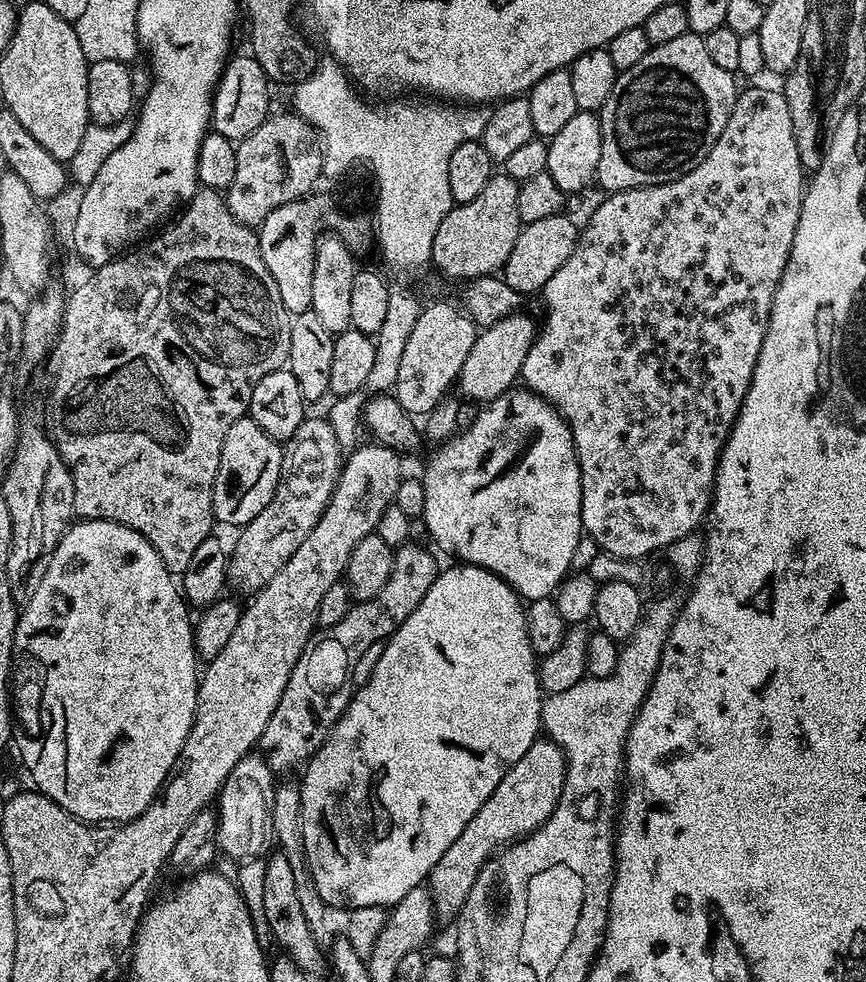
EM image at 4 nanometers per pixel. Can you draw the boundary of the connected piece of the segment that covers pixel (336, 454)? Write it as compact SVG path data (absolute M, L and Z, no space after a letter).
M305 418L298 426L298 430L294 430L294 434L288 439L284 448L280 481L274 490L274 498L270 498L266 510L262 510L258 518L254 518L239 529L237 536L240 537L237 538L236 545L230 548L228 580L231 587L233 584L234 587L248 592L247 594L259 592L266 586L266 582L270 582L270 578L274 578L274 574L278 574L278 570L282 570L282 566L286 566L286 562L290 562L290 554L294 554L294 550L298 550L298 546L306 542L306 534L314 530L318 518L322 518L326 510L328 499L332 497L332 492L336 489L336 480L340 476L342 467L340 444L342 445L341 437L334 434L334 430L324 418L320 420Z

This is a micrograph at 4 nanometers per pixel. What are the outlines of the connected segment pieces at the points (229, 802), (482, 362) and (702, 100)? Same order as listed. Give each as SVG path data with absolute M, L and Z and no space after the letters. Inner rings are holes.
M251 752L241 758L227 775L216 799L216 840L219 851L238 862L263 857L273 845L273 806L276 774L260 755Z
M523 310L511 312L488 328L479 329L474 346L470 346L470 354L466 354L466 362L462 362L458 377L459 395L465 401L487 402L513 387L520 380L526 354L536 343L537 331L537 321L532 321Z
M688 31L682 34L682 38L651 45L642 62L617 75L610 98L606 98L600 107L602 155L598 158L595 183L601 184L605 188L603 191L611 194L623 188L674 182L682 178L682 174L690 174L690 170L710 154L722 130L726 130L726 122L736 105L736 80L733 73L722 70L722 66L710 59L703 36Z

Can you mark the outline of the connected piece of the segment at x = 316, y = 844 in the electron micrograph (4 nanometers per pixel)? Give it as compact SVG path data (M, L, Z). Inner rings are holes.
M463 562L455 566L457 568L448 568L445 572L443 569L437 575L434 586L426 590L426 598L418 602L414 614L410 614L410 618L406 618L406 622L402 622L396 633L389 636L379 649L380 657L377 658L368 681L353 691L346 710L338 718L331 734L325 738L323 746L314 753L311 760L307 761L303 769L304 780L302 779L300 784L302 798L300 829L308 868L317 884L318 894L333 909L336 907L351 910L364 906L387 909L402 898L406 898L410 890L421 887L434 870L434 866L438 866L438 858L442 858L442 854L450 850L454 838L458 838L458 834L466 830L466 822L470 822L470 818L478 814L486 798L494 794L498 782L502 782L502 778L514 766L514 762L518 762L518 758L522 758L522 754L526 754L526 750L530 750L530 746L541 735L542 689L538 655L531 648L525 605L518 599L515 590L490 570Z

